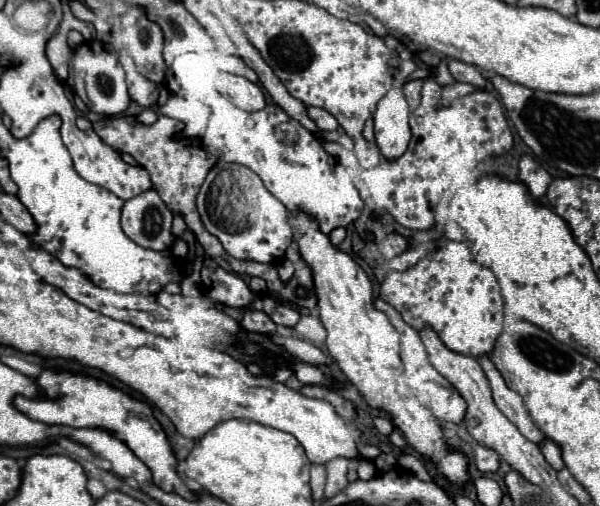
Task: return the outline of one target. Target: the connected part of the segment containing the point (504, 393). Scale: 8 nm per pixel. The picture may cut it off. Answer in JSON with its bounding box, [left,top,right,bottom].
[479,356,545,444]

